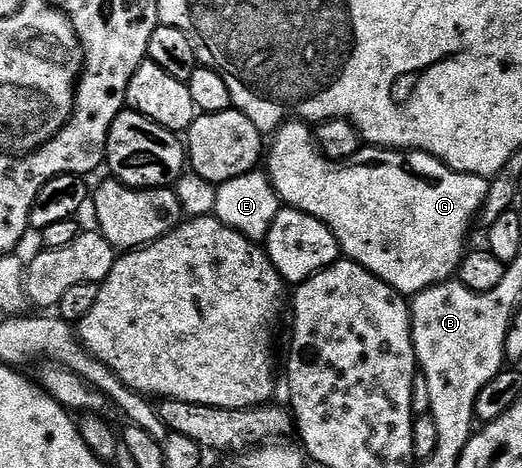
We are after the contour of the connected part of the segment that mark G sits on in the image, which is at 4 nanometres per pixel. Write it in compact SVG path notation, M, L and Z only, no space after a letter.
M302 121L283 124L278 131L274 132L272 139L275 140L272 143L270 140L269 150L265 155L265 171L280 200L286 206L317 217L317 221L321 221L333 233L333 237L339 243L340 252L351 262L361 265L366 271L373 273L381 281L388 283L394 291L398 291L404 297L414 297L419 292L434 287L436 283L448 282L458 272L459 262L462 261L465 248L468 246L468 244L466 245L467 234L471 231L471 222L476 222L477 216L483 207L483 202L487 197L488 180L481 178L480 175L466 175L460 171L449 169L441 160L434 159L432 155L426 155L423 151L380 149L370 145L364 146L363 150L358 151L346 163L332 163L323 155L322 151L316 148L312 128Z

